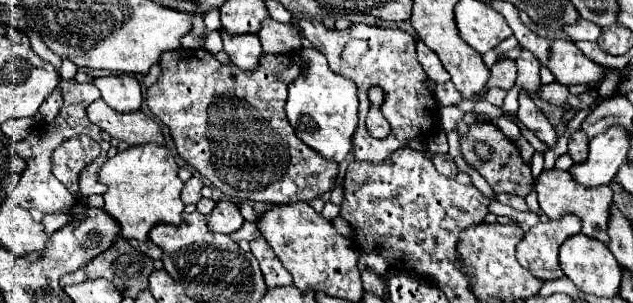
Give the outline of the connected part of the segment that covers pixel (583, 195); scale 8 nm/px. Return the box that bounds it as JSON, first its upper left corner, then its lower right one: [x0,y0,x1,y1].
[536,167,612,243]

